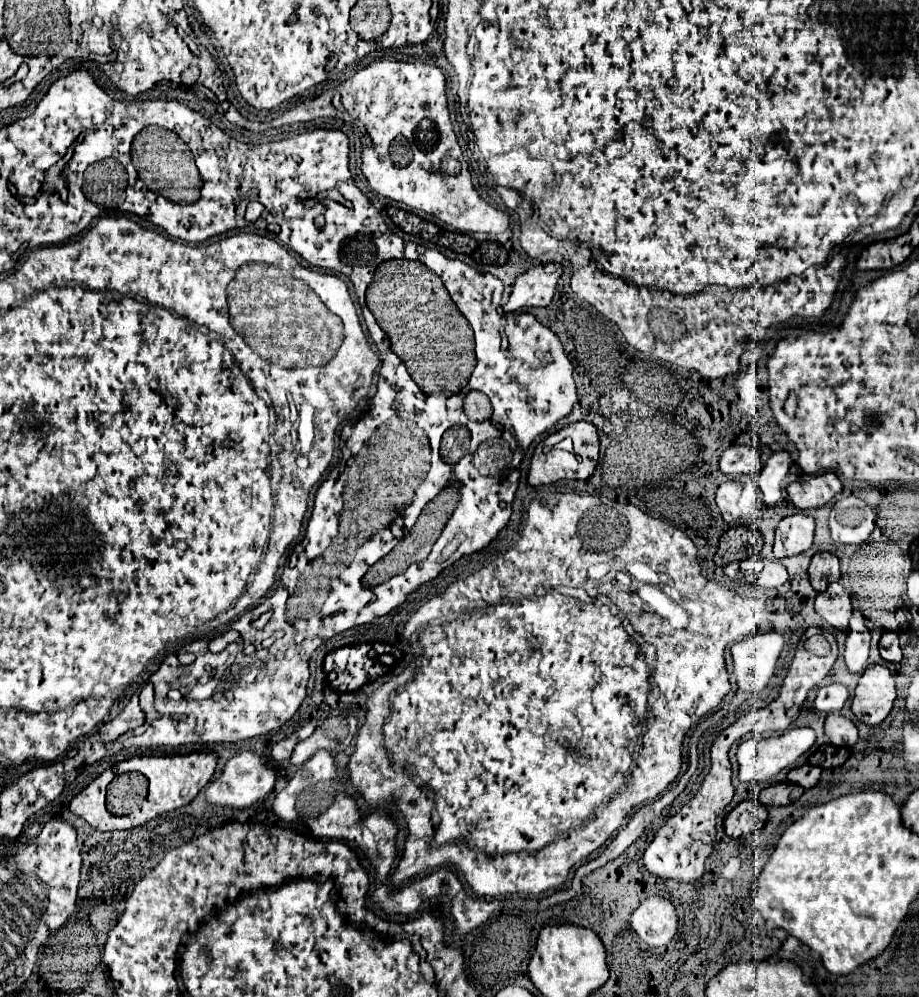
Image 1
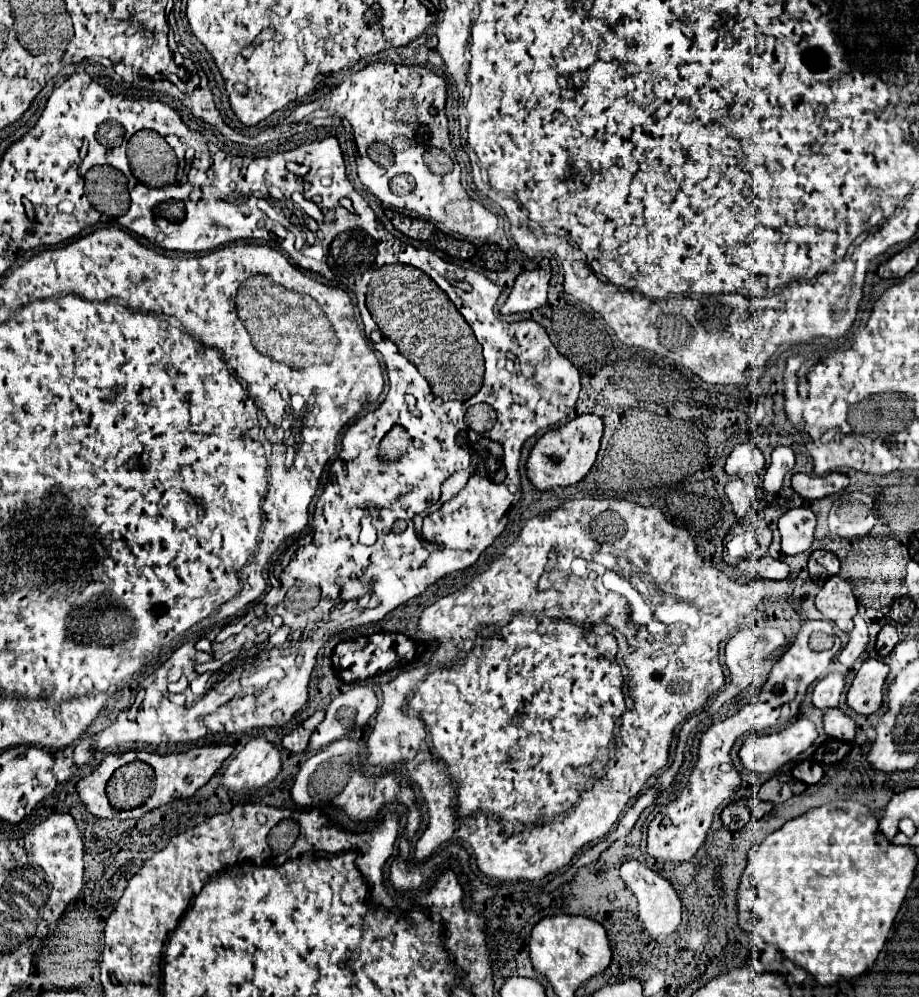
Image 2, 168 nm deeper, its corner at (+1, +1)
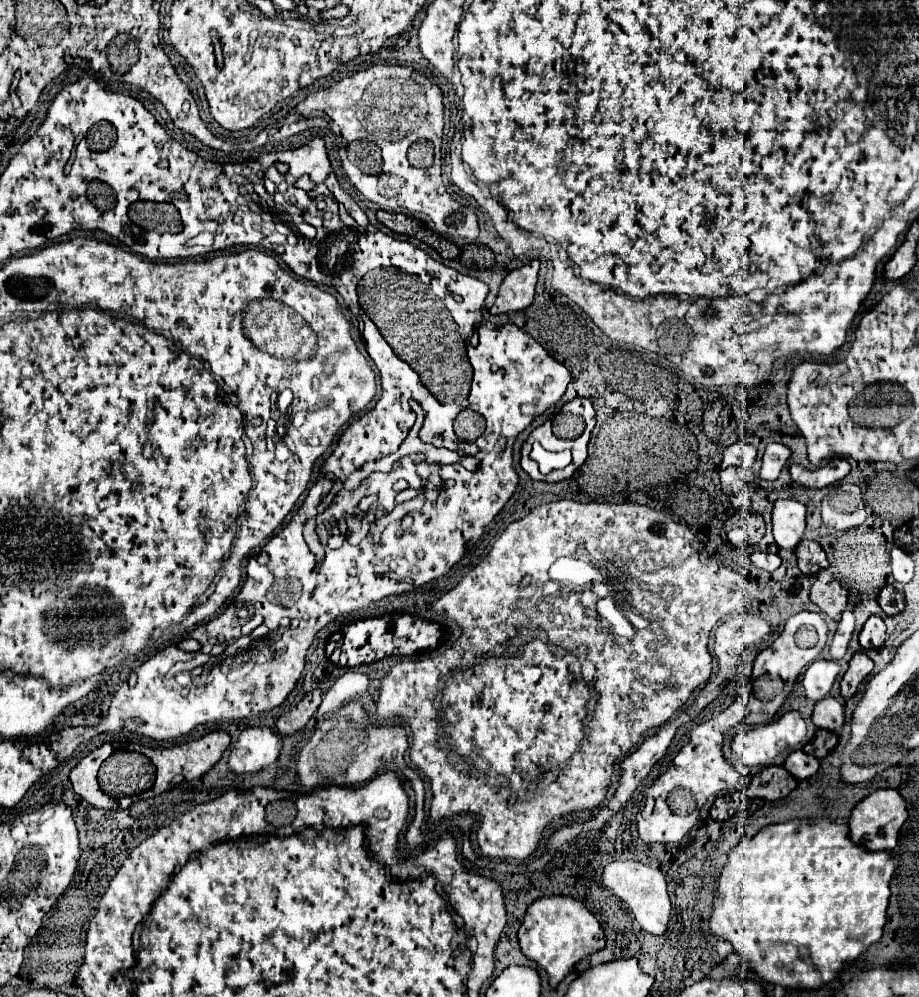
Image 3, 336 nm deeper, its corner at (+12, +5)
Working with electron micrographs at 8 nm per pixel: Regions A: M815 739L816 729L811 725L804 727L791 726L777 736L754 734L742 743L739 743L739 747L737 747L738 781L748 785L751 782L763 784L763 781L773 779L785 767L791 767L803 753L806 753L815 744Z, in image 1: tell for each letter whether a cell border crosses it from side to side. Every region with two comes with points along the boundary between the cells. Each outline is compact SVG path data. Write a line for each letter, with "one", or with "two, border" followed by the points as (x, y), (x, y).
A: one

